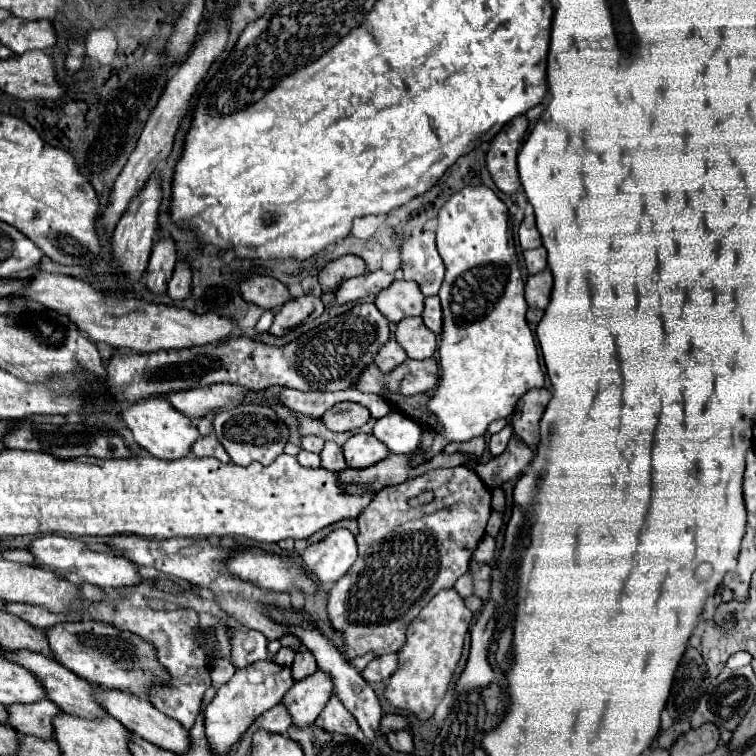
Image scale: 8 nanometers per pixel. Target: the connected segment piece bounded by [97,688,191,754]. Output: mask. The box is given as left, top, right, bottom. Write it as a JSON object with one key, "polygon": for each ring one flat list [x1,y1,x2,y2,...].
{"polygon":[[103,690,99,692,99,704,103,704,103,708,117,718,121,724,127,724,127,728,135,734,139,734,141,738,145,738,147,742,153,742,155,746,161,746,163,750,171,750,173,754,183,754,191,750,191,738,189,738,189,730,179,726,177,720,171,720,169,716,165,716,163,712,159,712,147,698,139,698,127,692,117,692,117,690]]}

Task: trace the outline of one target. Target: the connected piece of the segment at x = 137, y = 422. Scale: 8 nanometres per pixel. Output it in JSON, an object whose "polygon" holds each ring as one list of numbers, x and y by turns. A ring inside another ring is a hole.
{"polygon":[[155,396,131,404,127,410,121,410,121,420,133,432,135,442,141,448,145,448,151,456,163,460,177,460,187,456,191,452,191,444,199,438,199,430,193,428,191,418,183,416,183,412,175,412,171,408,171,402,163,396]]}

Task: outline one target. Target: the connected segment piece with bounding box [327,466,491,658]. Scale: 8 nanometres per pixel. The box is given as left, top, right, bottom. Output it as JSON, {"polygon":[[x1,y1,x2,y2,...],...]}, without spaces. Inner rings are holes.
{"polygon":[[455,466,447,470,431,470,413,480,407,480,397,486,383,488,375,494,371,504,359,514,359,558,349,568,349,572,339,578,327,602,327,612,331,626,345,634,347,656,355,658,365,652,389,654,399,652,407,640,407,628,411,620,417,618,421,608,439,592,453,588,459,576,469,570,469,560,485,534,487,520,491,516,491,490,469,466],[431,490,435,498,421,506,409,506,409,498,419,496,419,492]]}

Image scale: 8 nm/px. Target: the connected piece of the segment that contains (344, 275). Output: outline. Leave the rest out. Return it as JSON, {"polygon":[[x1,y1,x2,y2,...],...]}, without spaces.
{"polygon":[[341,256,333,262,329,262,321,272,319,272,319,284,323,292,337,292,343,280,349,280,353,276,361,276,367,272,367,264,359,256]]}

